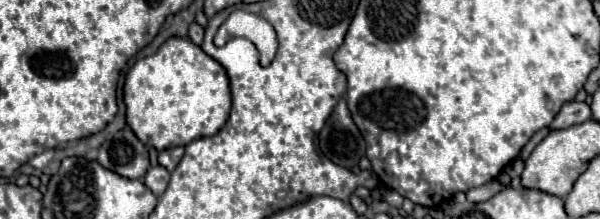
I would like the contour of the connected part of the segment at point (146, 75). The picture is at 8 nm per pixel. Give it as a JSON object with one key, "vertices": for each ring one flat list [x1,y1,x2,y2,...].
{"vertices":[[167,38,159,50,133,64,125,78,127,124,137,138,157,148,187,146,195,138,217,134,229,118,231,92,225,68,189,38]]}

